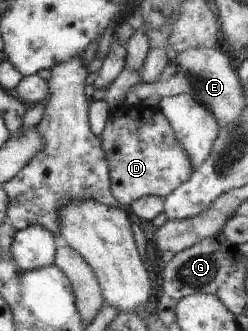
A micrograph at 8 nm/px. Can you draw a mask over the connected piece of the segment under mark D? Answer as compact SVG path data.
M125 107L112 109L100 133L101 149L109 168L110 194L121 205L130 206L145 196L164 198L189 179L194 171L172 136L166 119L156 108Z

